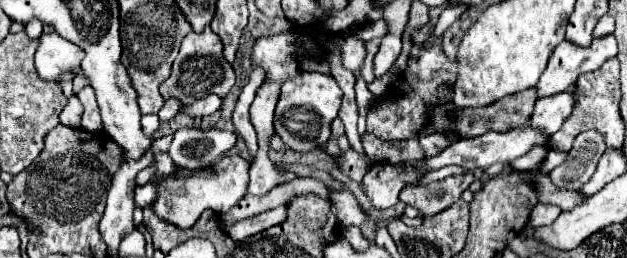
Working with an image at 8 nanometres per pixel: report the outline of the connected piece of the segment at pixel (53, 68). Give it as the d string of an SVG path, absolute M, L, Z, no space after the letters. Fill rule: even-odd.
M42 34L36 50L36 70L44 80L56 80L66 70L78 70L84 50L60 34Z

